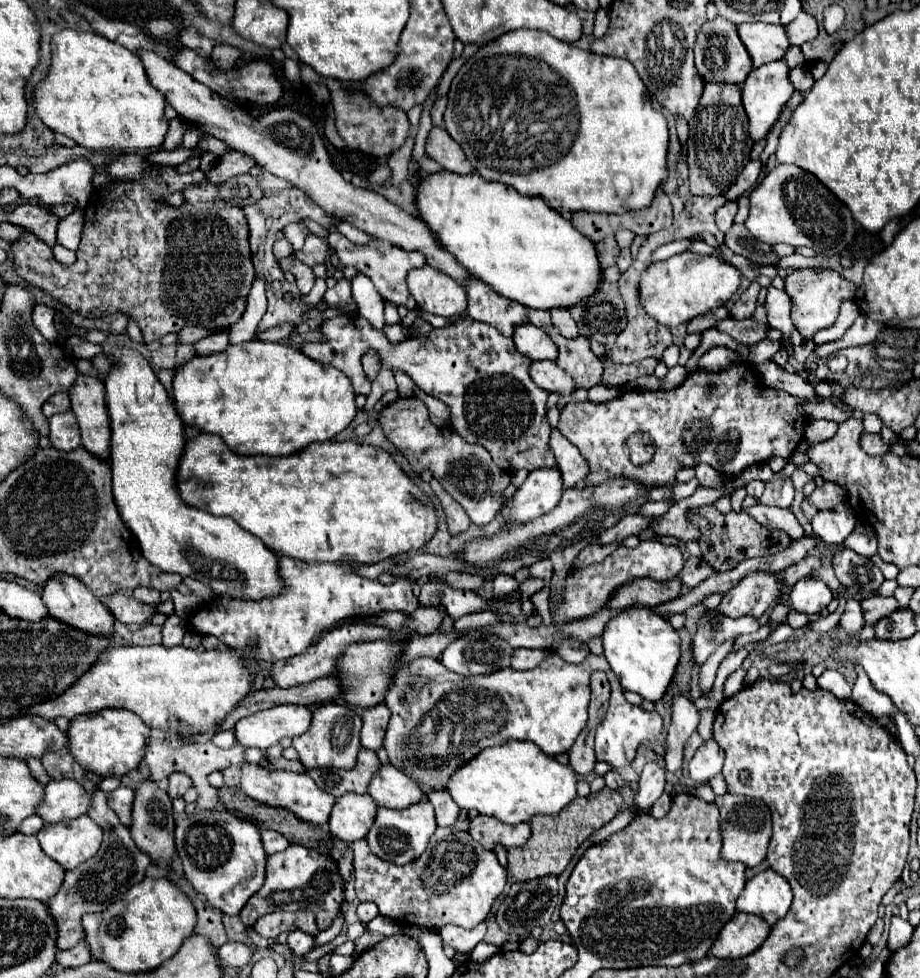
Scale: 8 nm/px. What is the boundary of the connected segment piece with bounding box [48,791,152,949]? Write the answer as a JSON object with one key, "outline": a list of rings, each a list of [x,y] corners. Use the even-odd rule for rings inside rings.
{"outline":[[[98,791],[94,795],[88,817],[94,819],[102,827],[104,841],[102,841],[102,847],[98,849],[98,853],[90,861],[78,865],[72,871],[66,871],[60,891],[48,901],[50,913],[54,915],[54,919],[58,923],[58,949],[70,949],[70,947],[76,947],[80,941],[84,941],[82,921],[80,921],[82,915],[104,911],[106,907],[110,907],[112,903],[122,899],[122,895],[132,885],[140,883],[146,877],[146,869],[152,863],[150,855],[142,853],[136,847],[136,843],[132,841],[130,829],[126,825],[122,825],[120,819],[114,815],[114,811],[106,805],[104,791]]]}

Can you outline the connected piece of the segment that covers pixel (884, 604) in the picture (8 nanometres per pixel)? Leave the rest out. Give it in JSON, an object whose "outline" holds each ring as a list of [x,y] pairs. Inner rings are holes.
{"outline":[[[874,595],[870,599],[862,599],[860,607],[862,607],[862,613],[864,613],[864,623],[874,625],[878,619],[882,619],[882,617],[890,615],[892,611],[896,611],[898,603],[896,603],[894,597]]]}

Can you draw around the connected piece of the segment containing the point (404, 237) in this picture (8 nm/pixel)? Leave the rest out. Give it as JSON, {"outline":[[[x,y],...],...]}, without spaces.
{"outline":[[[142,51],[140,59],[144,63],[146,75],[150,83],[166,97],[166,101],[176,109],[178,117],[182,117],[186,123],[192,123],[200,127],[204,133],[210,133],[212,137],[224,141],[228,147],[246,153],[252,157],[260,167],[270,171],[276,177],[282,177],[290,181],[294,187],[304,191],[318,207],[322,207],[326,213],[334,215],[338,221],[350,223],[356,229],[364,231],[372,239],[394,243],[396,247],[402,247],[404,251],[420,251],[424,253],[430,267],[448,273],[454,281],[462,283],[470,273],[454,261],[454,257],[444,251],[426,223],[422,223],[418,217],[408,215],[394,203],[390,203],[384,195],[374,193],[370,189],[354,187],[352,183],[344,181],[342,175],[332,167],[332,161],[328,157],[328,151],[316,131],[316,127],[310,123],[310,119],[290,111],[290,109],[274,109],[268,111],[262,117],[252,117],[248,111],[244,111],[240,105],[234,105],[226,101],[224,97],[210,91],[206,85],[194,81],[190,75],[186,75],[182,69],[174,67],[174,63],[168,63],[166,59],[158,57],[156,53]]]}

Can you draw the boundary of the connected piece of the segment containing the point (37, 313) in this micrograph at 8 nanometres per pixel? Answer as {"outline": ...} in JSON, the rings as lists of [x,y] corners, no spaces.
{"outline":[[[36,305],[34,307],[34,325],[38,327],[38,331],[42,331],[42,335],[54,343],[58,339],[58,333],[54,329],[54,309],[48,305]]]}

